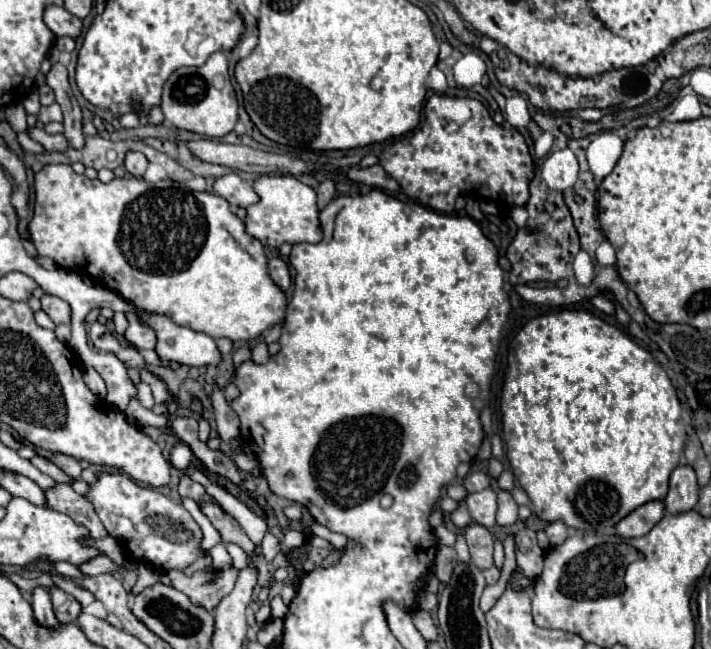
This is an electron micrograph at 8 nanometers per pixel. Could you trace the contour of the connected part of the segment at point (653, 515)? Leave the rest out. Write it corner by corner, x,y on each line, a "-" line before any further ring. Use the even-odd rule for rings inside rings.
654,500
654,502
646,502
642,506
638,506
636,510
632,510
626,518
622,518
616,524
616,536
620,538
634,538
634,536
644,536
648,534
654,524
658,524
658,520
664,516
664,504

